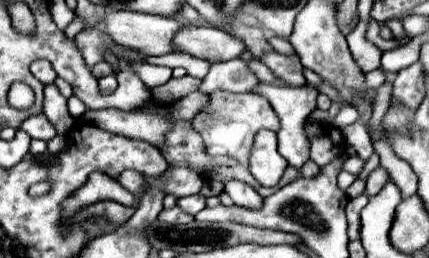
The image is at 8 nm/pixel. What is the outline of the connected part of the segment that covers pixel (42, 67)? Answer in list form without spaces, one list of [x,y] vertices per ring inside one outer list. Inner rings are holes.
[[[34,61],[34,63],[30,65],[30,71],[32,71],[32,75],[34,75],[38,81],[42,81],[44,85],[48,85],[48,83],[52,83],[52,81],[56,79],[56,73],[54,73],[54,69],[52,69],[52,65],[50,65],[48,61]]]

